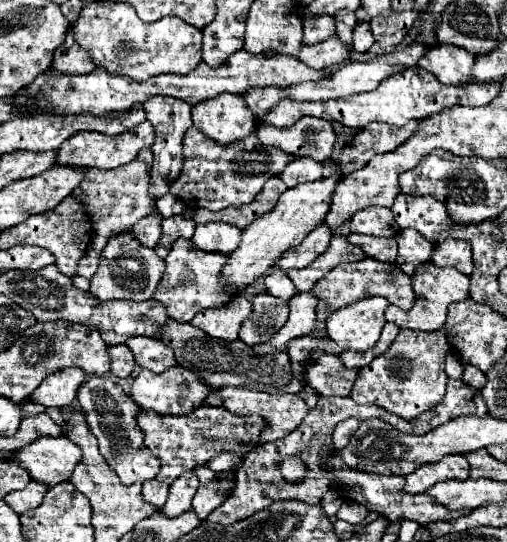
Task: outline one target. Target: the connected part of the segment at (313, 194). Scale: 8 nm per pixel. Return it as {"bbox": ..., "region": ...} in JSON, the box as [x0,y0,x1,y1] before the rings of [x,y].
{"bbox":[224,167,346,289],"region":[[[336,167],[336,171],[328,177],[286,189],[272,211],[258,217],[252,225],[248,225],[242,231],[240,247],[230,255],[230,261],[224,267],[224,283],[228,283],[228,287],[232,289],[244,289],[256,277],[264,275],[284,251],[298,247],[304,241],[304,237],[324,221],[324,215],[330,209],[330,197],[344,177],[346,175],[342,173],[342,169]]]}

